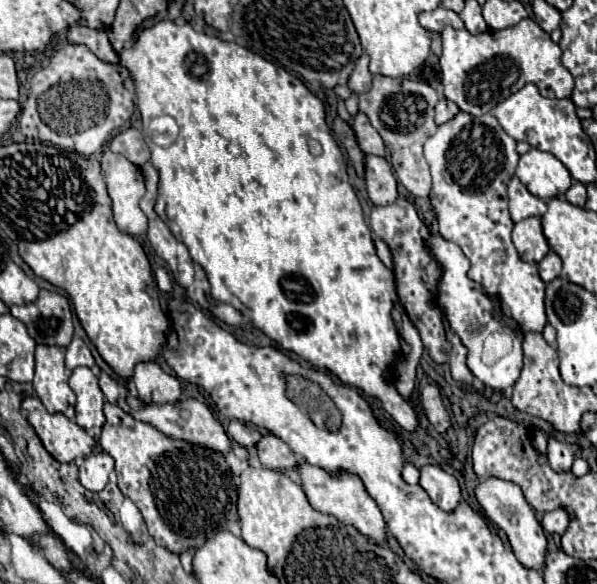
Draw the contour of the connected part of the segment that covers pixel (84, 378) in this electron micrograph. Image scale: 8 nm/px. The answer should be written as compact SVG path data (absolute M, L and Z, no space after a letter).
M85 366L75 368L71 372L69 386L77 396L77 402L75 402L77 418L75 418L75 422L85 430L91 430L93 426L103 426L105 424L105 416L103 416L105 398L99 390L97 376Z

